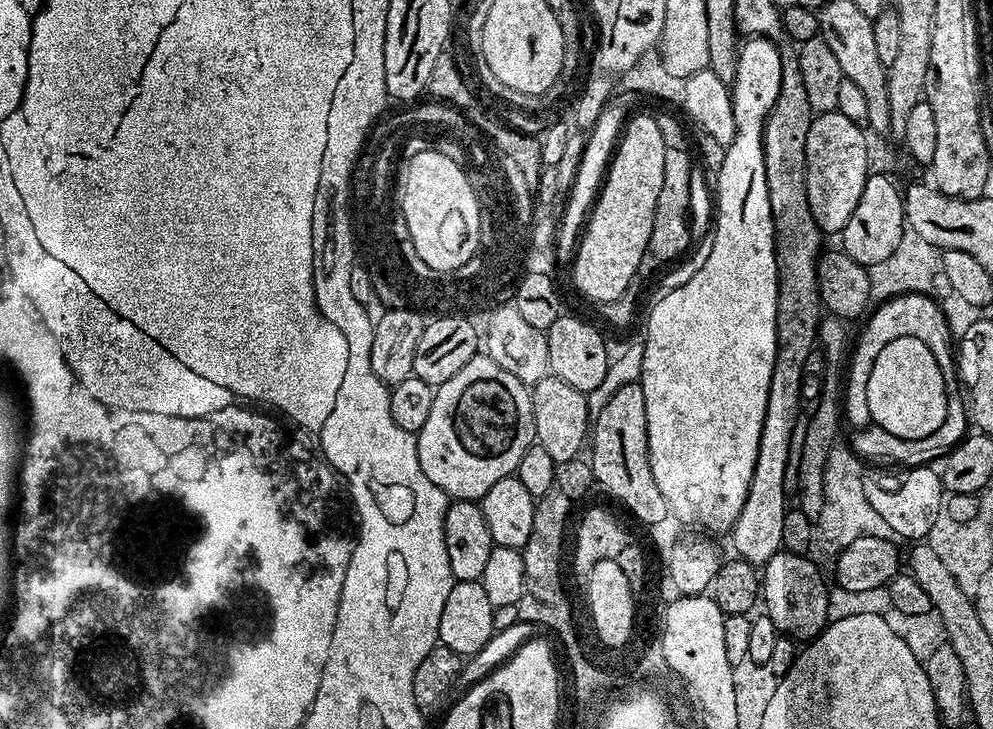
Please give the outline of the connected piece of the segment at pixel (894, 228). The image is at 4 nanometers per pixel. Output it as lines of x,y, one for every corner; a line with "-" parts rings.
869,175
866,186
862,186
862,198
858,198
858,206
854,206
854,214
850,214
850,222
846,222
842,233
842,251
850,258
854,258
856,264
873,266
872,264
887,265
894,250
902,242
906,229
906,217
904,215
904,198
901,189
896,189
896,184
891,180
891,175

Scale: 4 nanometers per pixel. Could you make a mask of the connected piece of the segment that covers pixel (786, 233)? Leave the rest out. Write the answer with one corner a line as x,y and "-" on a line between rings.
792,80
792,84
788,84
788,88
780,88
784,92
784,100
776,100
772,107
772,112
768,116
768,121
764,123
764,161
766,162
766,194
770,198
770,214
774,222
774,234
776,235
776,265
778,266
778,278
780,285
778,286
778,310
776,311
776,361
774,362
774,374
770,378
770,394
766,398
766,418
762,422
762,438
758,438
758,458
754,462
754,472
750,478
750,488
746,494
746,502
742,502
742,514
738,514
738,518
734,522
730,533
732,539
732,548
737,557
745,560
746,563
753,566
763,566
766,562
770,562
770,558
774,558
776,552
782,548
782,518
786,511
784,505
784,483
788,480
788,459
793,459
794,456
794,440
792,444
792,435
796,432
796,419
800,416
800,408
802,409
802,401
800,399
800,387
802,386
802,370
806,366
806,362
810,358
810,354
818,344
818,329
822,319
822,305
820,303
820,291
818,290
818,282
816,281
816,261
820,259
822,245
822,233
818,222
814,222
814,214
810,214
810,202
808,201
808,191
806,190
806,138
810,134
810,126
814,119
814,113
810,106
810,98
806,98
806,86
800,88
800,100
788,100
788,96
796,96
796,80

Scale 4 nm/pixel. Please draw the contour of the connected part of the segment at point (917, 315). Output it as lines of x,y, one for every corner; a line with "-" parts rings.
923,291
905,292
903,295
889,295
887,299
885,304
877,306
876,313
874,308
871,315
863,321
864,329
856,340
856,353
853,354
852,365
848,368
848,385
845,386
844,392
842,388
842,412
845,417
854,415
856,408
863,409
867,405
866,386
870,382
870,370
874,366
874,358
878,358
878,354
882,354
882,350
886,350
886,346
890,346
892,340
918,338
918,342
923,344
933,343
930,334
932,318
930,310
934,300
931,295

